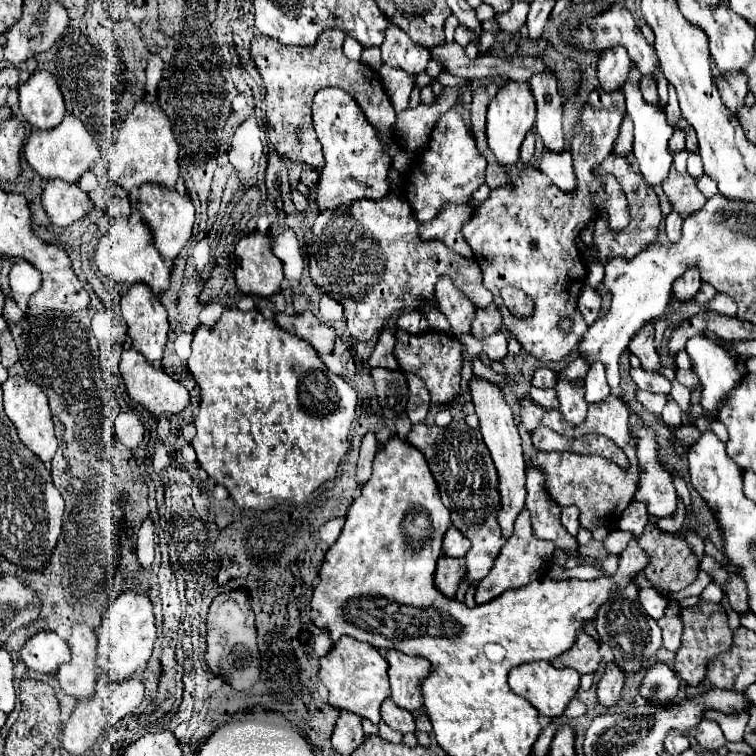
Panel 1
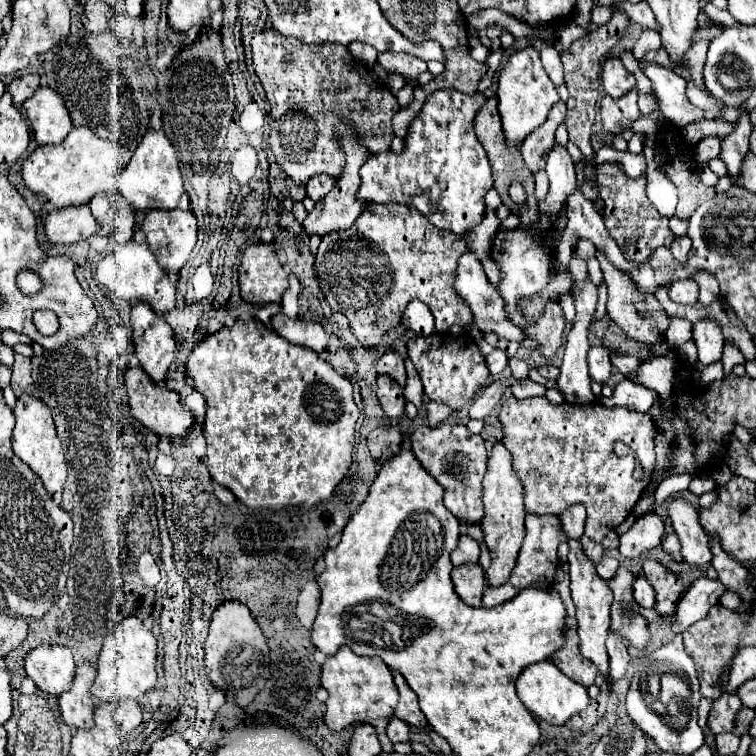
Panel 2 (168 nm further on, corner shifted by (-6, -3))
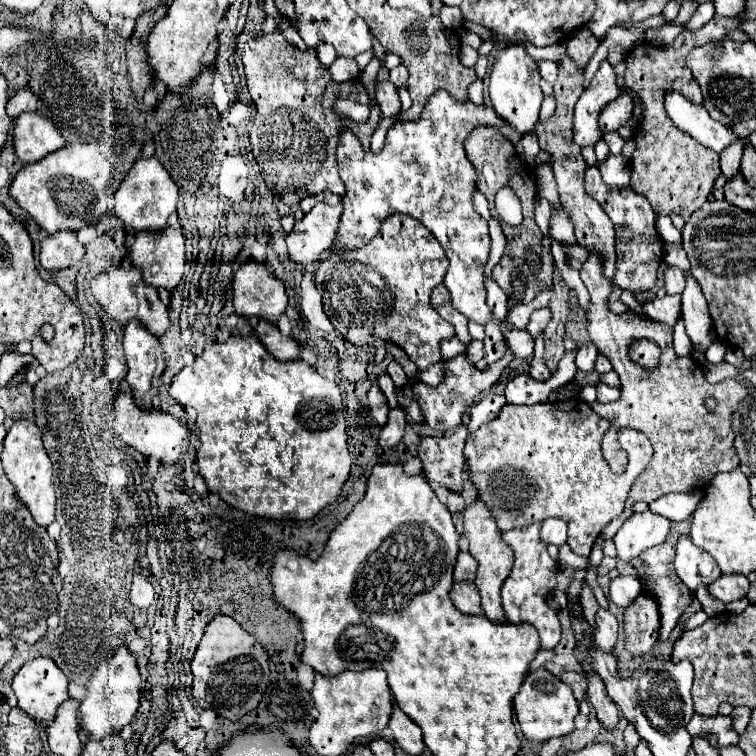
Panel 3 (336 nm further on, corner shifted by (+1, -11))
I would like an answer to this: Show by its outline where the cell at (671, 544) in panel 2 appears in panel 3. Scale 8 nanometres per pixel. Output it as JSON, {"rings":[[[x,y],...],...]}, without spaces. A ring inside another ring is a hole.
{"rings":[[[666,542],[658,544],[654,548],[648,548],[636,560],[632,560],[632,566],[638,570],[638,576],[640,576],[640,582],[642,582],[642,592],[652,594],[660,604],[660,618],[662,618],[660,642],[668,638],[676,620],[682,616],[684,608],[691,603],[693,596],[693,592],[686,588],[686,584],[676,576],[674,568],[672,568],[672,560],[674,560],[674,546],[670,546]]]}

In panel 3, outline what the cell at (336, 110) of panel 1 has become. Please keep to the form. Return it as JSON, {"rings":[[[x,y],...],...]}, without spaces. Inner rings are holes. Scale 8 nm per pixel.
{"rings":[[[342,202],[336,208],[330,208],[328,204],[316,204],[286,236],[290,260],[306,266],[316,262],[322,252],[332,248],[340,226],[340,216]]]}

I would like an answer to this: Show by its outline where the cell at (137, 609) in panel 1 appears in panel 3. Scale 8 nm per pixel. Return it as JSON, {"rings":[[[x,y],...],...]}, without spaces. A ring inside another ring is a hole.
{"rings":[[[120,644],[114,650],[112,658],[106,664],[100,664],[88,682],[86,698],[82,700],[78,714],[80,728],[86,730],[88,736],[96,740],[110,736],[112,732],[120,732],[136,716],[136,710],[140,706],[140,688],[142,688],[142,680],[140,680],[136,656],[124,644]]]}

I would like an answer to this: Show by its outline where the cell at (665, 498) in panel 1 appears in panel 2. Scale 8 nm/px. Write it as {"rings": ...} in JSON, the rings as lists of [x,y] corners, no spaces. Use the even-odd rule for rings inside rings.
{"rings":[[[675,500],[669,506],[669,516],[673,520],[675,534],[681,540],[681,554],[683,560],[691,566],[709,566],[713,560],[711,548],[709,548],[709,536],[703,532],[697,510],[689,506],[685,500]]]}

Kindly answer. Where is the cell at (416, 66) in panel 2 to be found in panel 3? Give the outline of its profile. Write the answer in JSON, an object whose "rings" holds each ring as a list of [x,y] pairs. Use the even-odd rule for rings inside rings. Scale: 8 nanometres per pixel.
{"rings":[[[402,64],[394,70],[390,70],[390,82],[400,88],[400,86],[406,86],[406,80],[408,80],[408,68],[404,68]]]}

